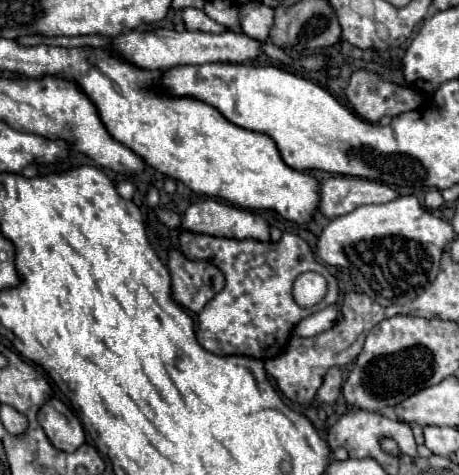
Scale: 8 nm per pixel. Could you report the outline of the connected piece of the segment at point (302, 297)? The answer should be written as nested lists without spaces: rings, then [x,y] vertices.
[[[307,272],[301,274],[293,283],[293,298],[298,305],[310,308],[325,297],[327,282],[320,274]]]

